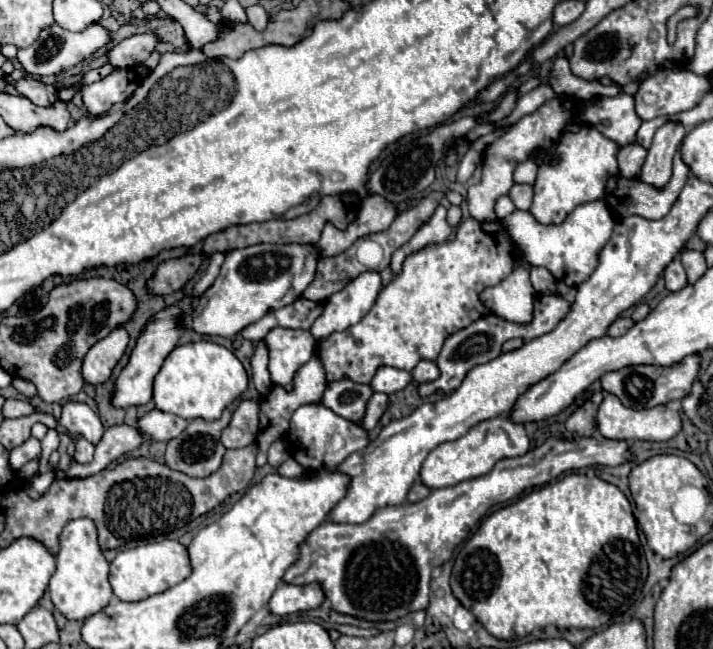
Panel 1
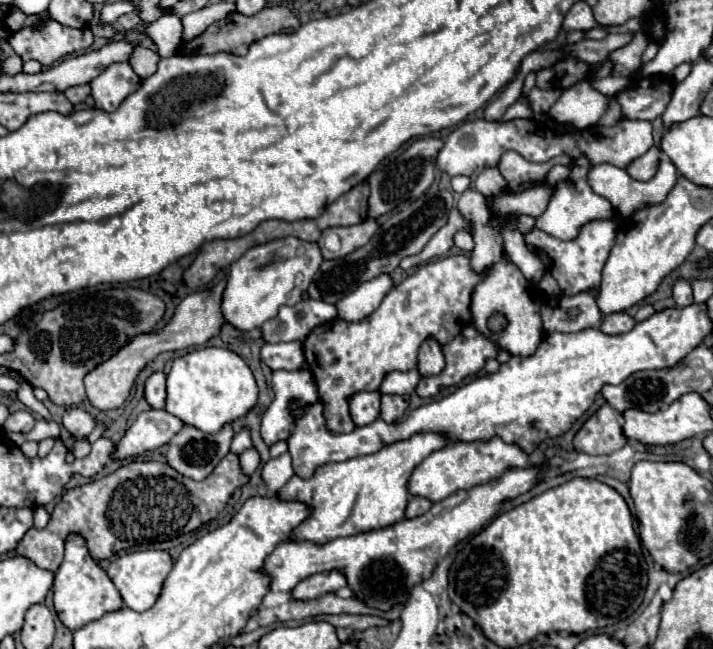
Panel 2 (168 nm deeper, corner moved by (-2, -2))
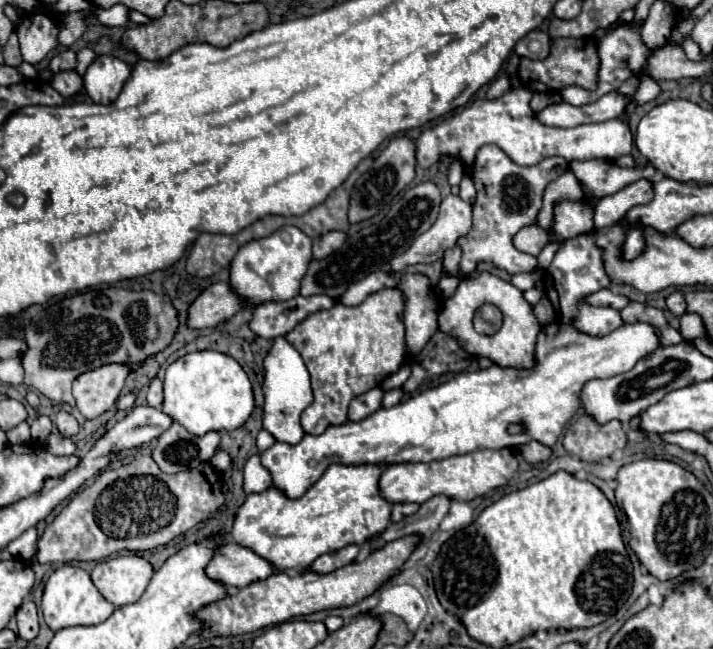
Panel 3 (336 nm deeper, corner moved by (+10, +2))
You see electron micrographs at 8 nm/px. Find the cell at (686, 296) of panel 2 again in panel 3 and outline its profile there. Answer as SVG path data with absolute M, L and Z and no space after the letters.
M674 291L668 299L666 299L666 305L668 309L674 313L674 315L684 315L686 313L686 303L684 303L684 295L680 291Z

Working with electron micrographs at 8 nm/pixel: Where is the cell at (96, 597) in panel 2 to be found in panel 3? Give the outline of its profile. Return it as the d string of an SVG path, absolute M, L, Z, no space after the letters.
M64 565L56 569L46 581L44 597L42 597L42 615L46 625L54 631L72 625L98 625L106 621L112 615L112 611L114 605L102 597L102 593L96 589L96 585L90 579L90 573L86 573L80 567Z

